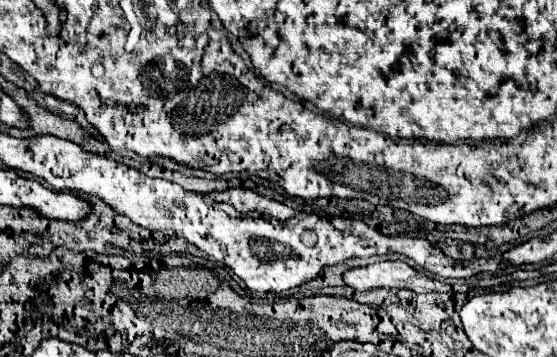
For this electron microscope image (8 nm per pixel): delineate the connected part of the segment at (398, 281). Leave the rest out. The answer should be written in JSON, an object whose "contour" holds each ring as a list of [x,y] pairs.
{"contour":[[[402,260],[394,262],[376,262],[364,268],[352,268],[344,272],[346,286],[356,290],[374,290],[374,288],[406,288],[416,294],[424,292],[450,292],[452,286],[430,280],[426,274],[416,272]]]}

